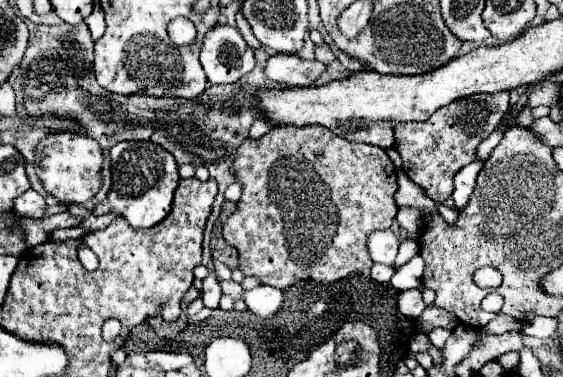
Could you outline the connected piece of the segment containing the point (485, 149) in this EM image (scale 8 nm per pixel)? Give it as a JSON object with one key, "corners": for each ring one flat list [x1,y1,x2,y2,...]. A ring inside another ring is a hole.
{"corners":[[504,124,495,130,486,140,477,148,476,158,486,161,492,150,500,143,504,134,509,130,509,125]]}

